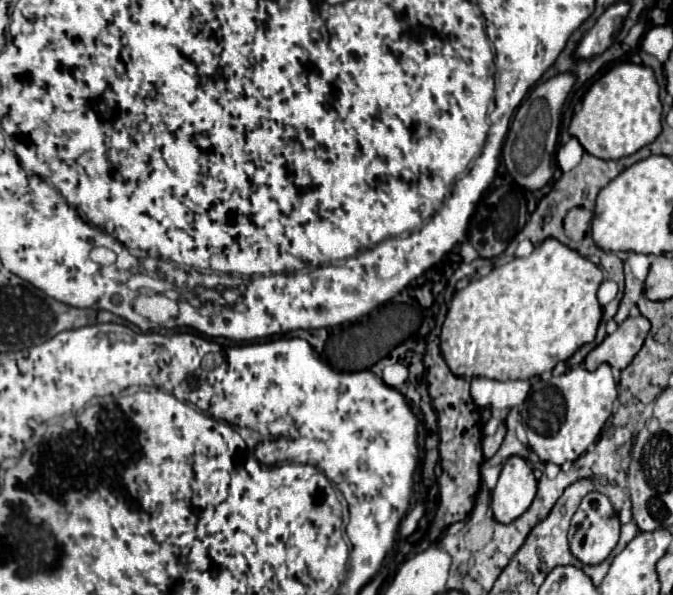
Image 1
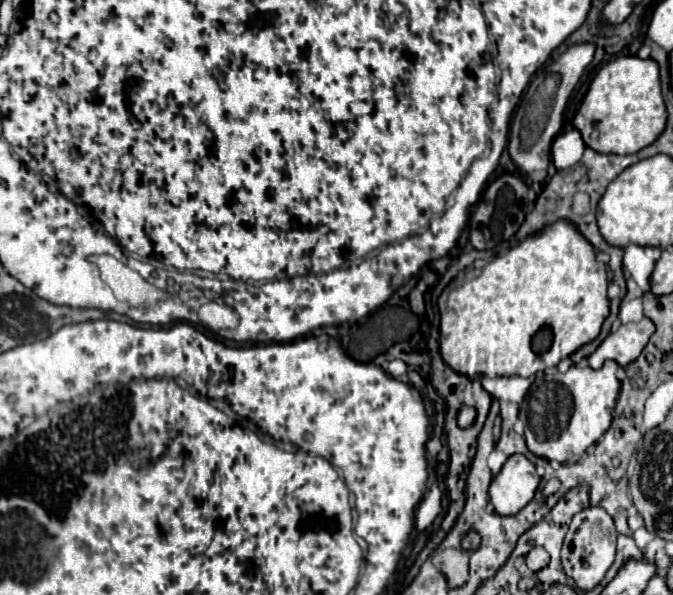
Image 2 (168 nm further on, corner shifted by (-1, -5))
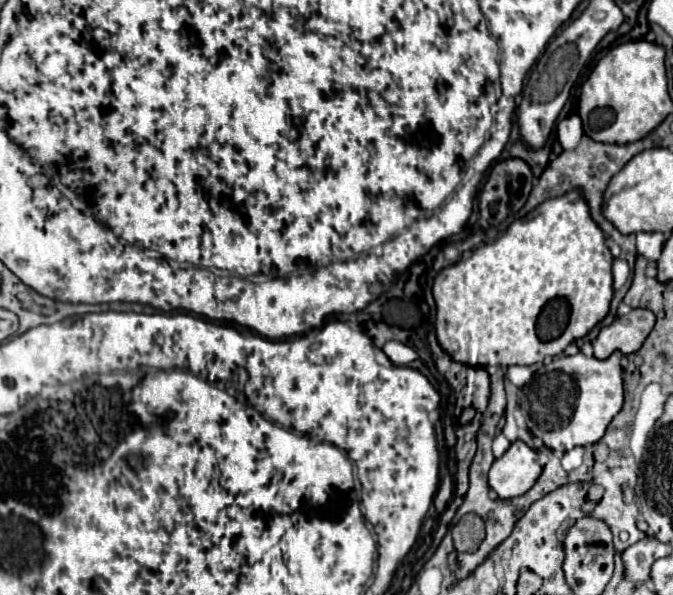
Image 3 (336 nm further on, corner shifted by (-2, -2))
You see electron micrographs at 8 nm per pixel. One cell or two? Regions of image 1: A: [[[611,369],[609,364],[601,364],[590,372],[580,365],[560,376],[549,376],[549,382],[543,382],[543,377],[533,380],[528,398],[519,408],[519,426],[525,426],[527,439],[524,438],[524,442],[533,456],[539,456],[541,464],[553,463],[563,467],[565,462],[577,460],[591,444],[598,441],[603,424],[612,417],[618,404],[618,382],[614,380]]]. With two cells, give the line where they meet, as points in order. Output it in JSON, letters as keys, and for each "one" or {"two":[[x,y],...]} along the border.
{"A":"one"}

